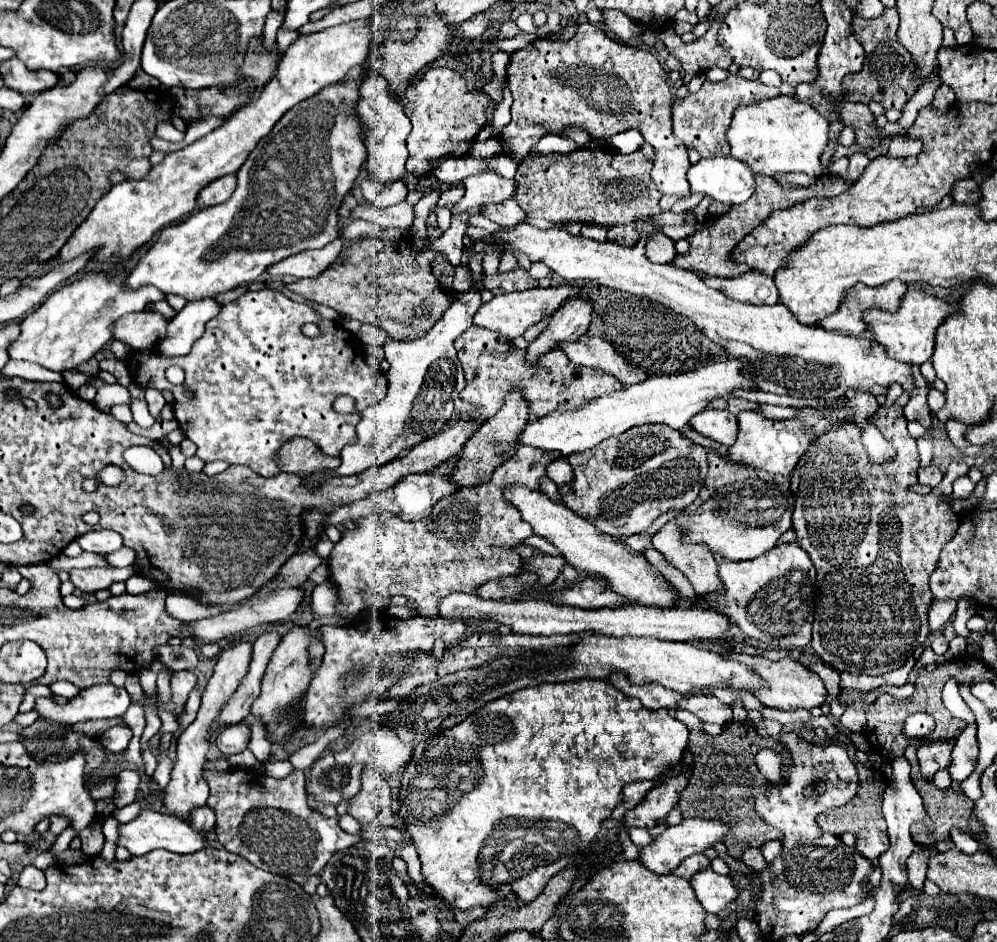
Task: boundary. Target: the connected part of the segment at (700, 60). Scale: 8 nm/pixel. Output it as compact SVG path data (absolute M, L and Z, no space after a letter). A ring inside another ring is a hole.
M711 23L707 33L691 43L684 43L681 37L675 33L672 27L665 27L659 31L659 39L663 39L666 48L671 55L675 55L685 69L683 81L689 83L693 75L698 75L709 67L723 67L727 69L733 59L721 45L717 45L717 29L719 25ZM705 39L705 41L703 41Z

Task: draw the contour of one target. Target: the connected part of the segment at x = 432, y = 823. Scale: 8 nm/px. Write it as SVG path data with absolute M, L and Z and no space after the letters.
M579 679L569 683L545 683L533 689L521 689L521 693L509 693L509 697L499 697L489 705L477 709L461 725L453 725L453 729L443 729L437 737L429 737L429 741L417 743L415 753L401 775L401 791L399 791L399 811L401 831L405 839L417 849L421 859L423 885L431 887L433 899L439 901L439 913L451 911L469 911L473 907L495 909L497 903L503 903L505 909L517 911L521 905L533 901L545 887L545 883L561 873L565 867L573 865L577 857L585 853L589 843L597 837L607 821L613 815L613 809L623 801L623 785L643 779L659 779L665 771L675 767L687 749L689 729L675 717L669 715L667 709L645 709L641 701L625 697L621 691L611 687L603 679Z

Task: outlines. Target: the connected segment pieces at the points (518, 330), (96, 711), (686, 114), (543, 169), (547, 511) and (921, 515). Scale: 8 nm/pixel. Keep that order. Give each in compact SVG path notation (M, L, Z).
M551 285L547 289L535 287L535 289L515 291L515 293L507 293L507 295L495 295L489 303L483 303L479 307L479 311L473 315L473 325L497 331L503 337L513 339L513 337L523 335L531 325L539 323L547 313L557 311L557 307L571 295L577 295L577 289L569 287L569 285Z
M93 685L81 689L77 697L69 699L67 703L57 703L55 697L39 697L35 701L35 713L41 721L51 721L61 727L75 725L79 721L89 719L109 719L119 717L127 711L131 697L125 689L109 685Z
M729 75L725 81L713 83L705 81L697 93L689 93L685 99L673 101L673 133L677 139L683 141L687 149L697 149L701 157L729 157L729 121L733 117L733 111L741 105L753 105L757 101L779 97L777 87L767 87L761 81L749 81L739 75Z
M591 141L589 145L585 145L585 147L577 149L577 151L571 151L571 153L565 153L565 155L559 155L559 153L553 153L553 155L530 155L524 159L523 163L519 165L519 169L517 169L515 181L519 183L519 189L517 189L515 199L519 201L519 205L523 207L527 217L531 217L531 219L547 219L547 221L561 221L561 223L597 223L597 225L605 225L605 227L625 225L625 223L631 223L633 219L637 219L639 215L657 215L657 213L661 213L659 211L659 191L655 189L655 183L649 177L651 167L653 167L653 163L641 151L635 151L631 155L621 155L621 153L615 153L613 149L609 149L601 141Z
M513 485L505 491L505 499L521 511L523 519L531 523L533 531L539 537L551 541L561 555L573 565L583 569L585 573L597 573L607 579L609 587L629 601L637 601L641 605L657 605L657 607L673 607L677 603L677 593L671 585L663 581L663 577L651 567L651 563L643 557L643 553L633 551L623 541L597 531L595 525L585 521L583 517L575 515L571 509L551 501L547 495L539 491L531 491L525 485Z
M895 404L880 406L869 423L895 447L897 453L893 461L869 465L869 457L861 445L861 427L855 423L829 429L819 441L809 445L791 473L791 491L795 495L793 529L797 533L797 543L809 553L817 569L811 647L837 671L885 675L903 667L907 657L911 657L929 635L927 609L933 601L929 575L937 567L941 549L957 533L959 515L953 513L953 509L949 511L949 497L921 495L911 489L917 485L919 453L915 439L907 433L903 408Z

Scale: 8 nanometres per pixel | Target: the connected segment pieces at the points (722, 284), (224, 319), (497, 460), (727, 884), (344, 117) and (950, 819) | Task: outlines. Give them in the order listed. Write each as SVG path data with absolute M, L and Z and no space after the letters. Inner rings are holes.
M749 271L733 279L721 279L721 277L701 277L701 279L705 281L705 285L725 293L727 297L733 297L735 301L759 303L759 305L773 305L779 301L775 281L767 273Z
M261 289L261 291L255 291L255 293L245 293L241 299L233 301L233 303L227 303L227 305L219 311L219 315L213 317L213 319L205 325L203 337L193 345L193 349L191 349L189 355L185 355L185 357L161 357L159 353L155 353L155 349L135 351L135 353L129 357L129 371L131 371L133 379L135 379L141 387L145 387L145 389L147 389L147 387L155 387L155 389L161 389L161 391L163 391L163 389L173 391L173 395L175 395L175 419L177 419L177 423L179 423L179 429L185 433L185 437L197 445L197 453L195 453L195 455L197 455L199 459L203 459L205 463L219 461L219 459L221 459L221 461L227 461L227 463L241 463L241 465L251 467L251 469L253 469L257 475L261 475L261 477L275 477L275 475L277 475L277 459L275 459L275 455L277 455L277 451L281 449L281 445L283 445L285 441L289 441L289 439L293 439L293 437L297 437L297 435L309 437L313 443L317 443L317 445L321 447L321 451L323 451L325 455L339 455L339 451L341 451L345 445L357 441L355 427L357 427L357 423L361 421L363 411L365 411L367 407L379 403L379 401L385 397L385 393L387 393L387 377L385 377L381 371L375 371L375 369L369 367L369 363L365 361L363 345L361 345L361 341L357 339L355 333L347 333L347 329L345 329L341 323L337 323L337 321L327 321L327 319L323 319L315 309L311 309L309 305L297 303L297 301L285 297L283 293L277 293L277 291L271 291L271 289ZM303 323L321 323L321 327L323 327L323 325L327 325L327 327L321 329L323 333L321 333L319 337L307 339L307 337L303 337L303 333L301 333L301 329L299 329ZM169 365L179 365L179 367L185 371L185 383L183 383L183 385L171 385L171 383L165 379L165 369L167 369ZM339 395L349 395L349 397L355 399L355 413L343 415L343 413L337 413L337 411L333 409L333 403L335 403L335 399L337 399Z
M513 391L505 397L505 405L499 409L497 415L493 415L491 419L487 419L481 429L477 429L473 433L473 437L465 443L461 461L457 463L457 467L453 469L453 481L459 483L461 487L475 487L481 483L487 483L491 479L491 473L505 463L505 459L509 459L505 453L497 455L493 445L495 443L505 443L505 445L513 445L513 441L517 441L517 433L521 433L521 429L529 423L529 409L525 399L521 397L519 391Z
M703 869L691 877L691 885L699 903L707 913L721 913L737 899L737 885L723 875L717 875L713 869Z
M361 77L357 81L329 85L311 99L305 99L289 109L271 129L271 133L257 143L237 171L235 193L223 205L199 209L185 221L165 227L153 247L149 247L149 251L129 273L125 285L131 289L153 285L163 293L173 293L185 297L187 301L207 297L215 299L225 291L253 283L269 265L275 265L289 255L305 249L321 249L335 241L339 237L337 209L353 187L361 163L367 159L365 141L361 137L361 121L355 111L359 85Z
M923 780L920 795L923 805L933 821L935 830L931 833L927 831L927 837L937 841L947 841L949 839L949 829L957 825L961 831L969 833L969 817L973 813L973 801L963 793L963 791L941 791L931 782Z

